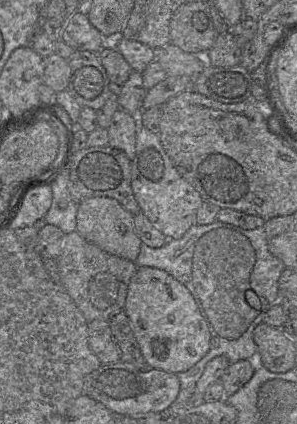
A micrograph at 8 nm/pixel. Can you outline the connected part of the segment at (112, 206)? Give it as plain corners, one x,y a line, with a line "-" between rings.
91,197
78,203
76,231
102,250
132,262
137,259
142,245
135,233
134,216
117,200
109,197

